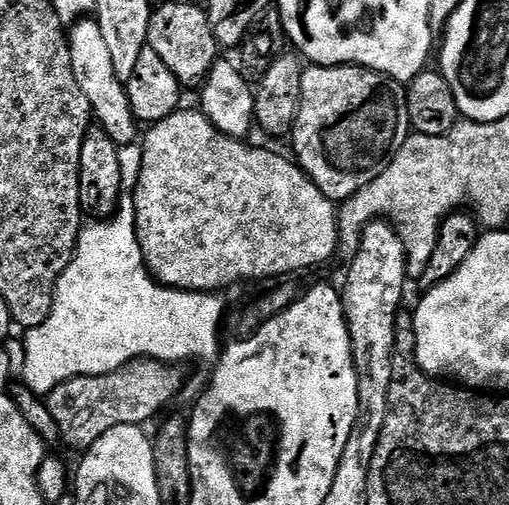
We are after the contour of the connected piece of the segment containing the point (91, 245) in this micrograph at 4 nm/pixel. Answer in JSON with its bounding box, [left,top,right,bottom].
[20,199,226,398]

